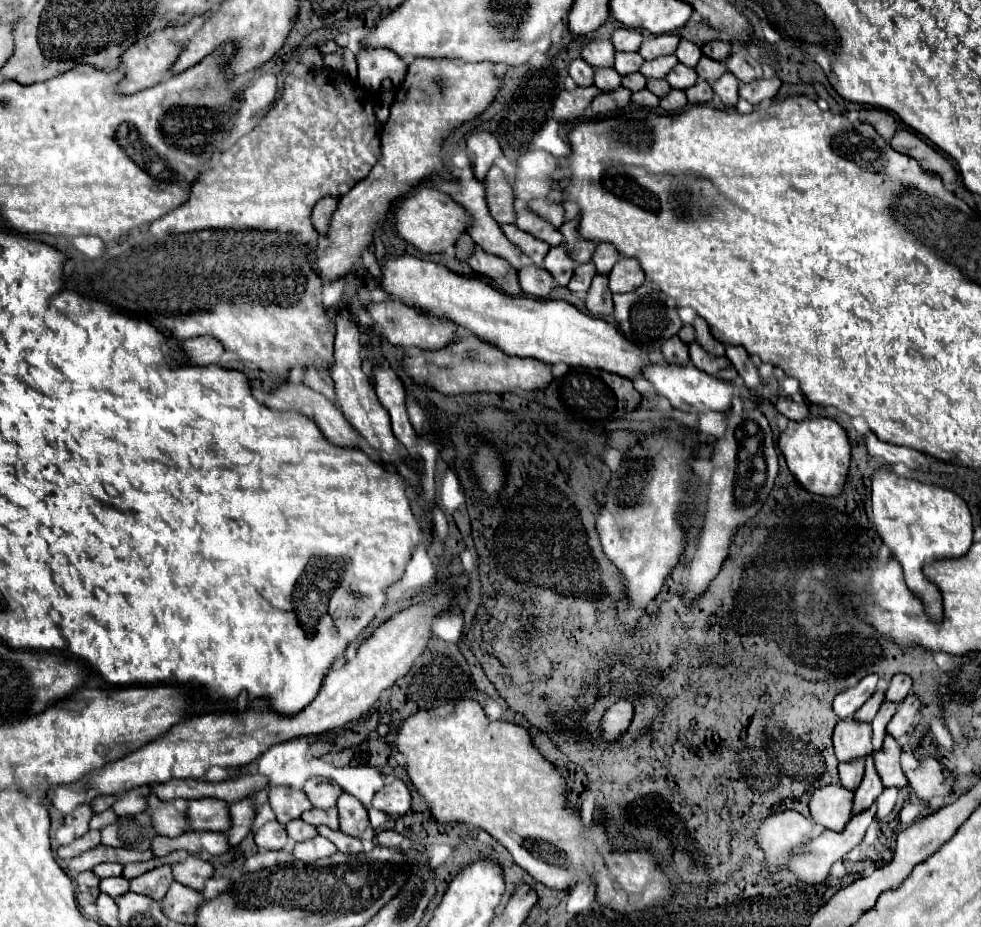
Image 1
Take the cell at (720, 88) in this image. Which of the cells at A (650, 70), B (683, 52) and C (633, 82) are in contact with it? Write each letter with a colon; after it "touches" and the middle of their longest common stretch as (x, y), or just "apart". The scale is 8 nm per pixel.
A: apart
B: apart
C: apart

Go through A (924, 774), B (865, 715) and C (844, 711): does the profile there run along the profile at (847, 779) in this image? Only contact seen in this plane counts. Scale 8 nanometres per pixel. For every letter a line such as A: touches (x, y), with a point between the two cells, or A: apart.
A: apart
B: apart
C: apart

